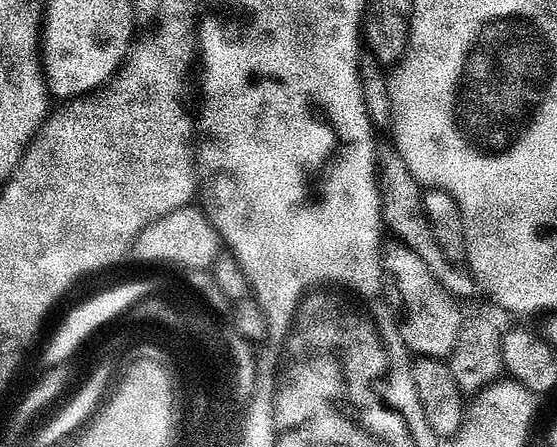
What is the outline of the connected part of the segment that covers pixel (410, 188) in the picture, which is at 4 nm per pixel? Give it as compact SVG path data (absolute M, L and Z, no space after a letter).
M383 144L377 146L377 165L379 167L379 181L381 183L381 204L383 207L383 222L389 225L390 230L398 237L402 245L415 252L423 264L427 264L429 271L436 276L439 284L454 299L461 300L461 297L469 290L471 274L468 269L460 270L458 263L445 255L443 248L439 248L439 240L435 240L435 232L425 215L425 195L423 188L411 176L411 168L401 158L401 153L396 145Z

